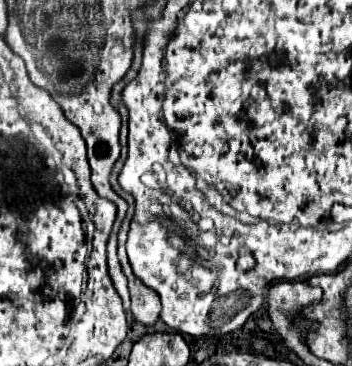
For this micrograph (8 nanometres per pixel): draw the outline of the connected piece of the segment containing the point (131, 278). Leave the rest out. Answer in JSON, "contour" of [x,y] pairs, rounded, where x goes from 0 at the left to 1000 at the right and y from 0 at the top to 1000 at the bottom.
{"contour":[[[341,642],[341,658],[347,664],[335,664],[335,702],[341,702],[347,740],[364,757],[364,790],[369,790],[369,811],[375,811],[375,844],[369,850],[375,850],[375,861],[381,861],[381,872],[392,883],[403,883],[415,893],[432,893],[455,872],[455,817],[420,784],[403,784],[392,773],[386,751],[369,735],[369,719],[364,719],[364,702],[358,702],[358,680],[352,680],[358,642]]]}

